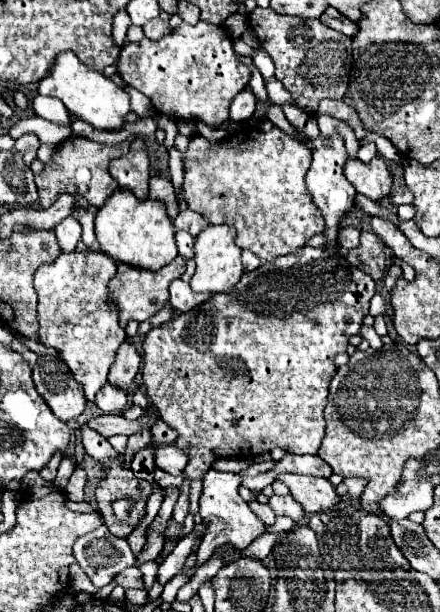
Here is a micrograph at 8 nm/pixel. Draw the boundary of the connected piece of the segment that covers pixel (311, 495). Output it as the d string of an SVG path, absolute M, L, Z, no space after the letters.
M280 475L278 481L282 481L292 497L304 507L306 513L320 513L328 511L330 507L340 503L340 495L336 493L336 487L322 477L306 477L306 475Z

